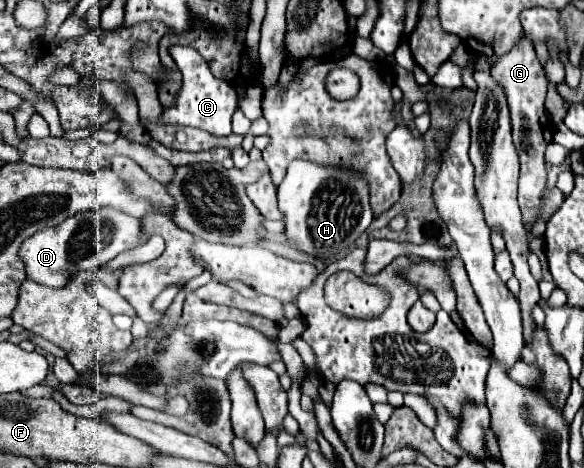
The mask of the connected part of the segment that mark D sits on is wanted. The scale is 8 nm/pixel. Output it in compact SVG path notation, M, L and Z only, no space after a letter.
M105 207L101 211L79 213L75 217L69 217L57 227L37 231L33 237L23 241L19 255L21 255L21 261L25 263L27 279L45 287L59 289L69 283L73 273L91 271L91 269L107 265L119 253L131 249L139 237L141 237L139 219Z

